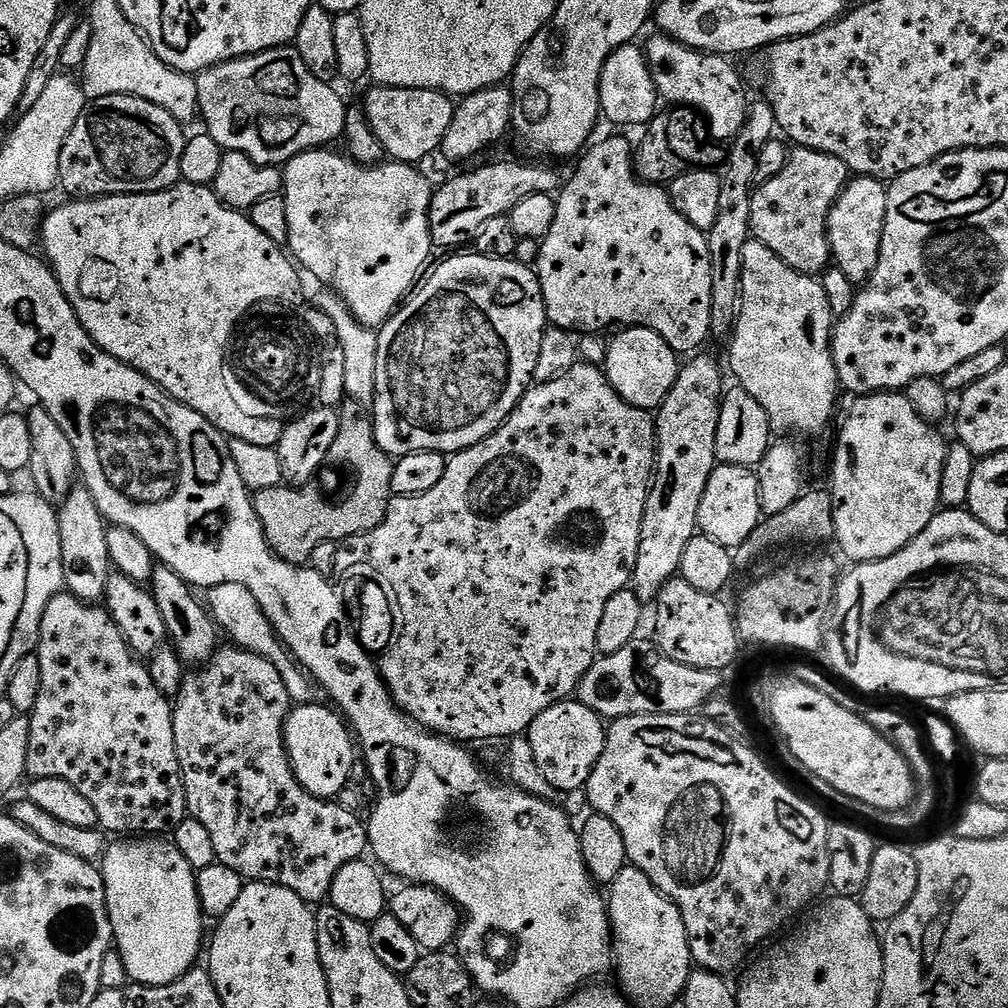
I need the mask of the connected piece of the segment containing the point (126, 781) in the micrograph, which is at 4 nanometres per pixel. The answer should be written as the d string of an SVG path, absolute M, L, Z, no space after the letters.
M63 590L50 598L42 614L40 641L34 651L38 664L42 666L42 690L38 693L38 706L30 713L30 750L26 754L27 775L41 780L42 778L62 778L62 782L70 782L78 794L83 794L90 806L98 813L98 825L105 833L111 834L168 834L188 816L188 803L184 793L184 783L178 762L178 750L174 746L174 722L172 721L173 705L169 697L163 696L154 686L154 678L150 678L147 667L134 655L128 647L128 639L118 630L112 621L107 607L97 606L87 600L80 600L72 592Z

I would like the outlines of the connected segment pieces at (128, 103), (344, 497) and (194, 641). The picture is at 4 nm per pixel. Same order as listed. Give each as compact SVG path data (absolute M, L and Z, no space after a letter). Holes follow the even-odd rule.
M137 96L91 101L78 118L60 159L60 184L76 198L161 192L181 183L185 129L162 106Z
M345 399L338 409L339 430L334 446L327 454L327 462L315 481L302 486L279 486L262 489L254 496L256 513L264 527L264 533L273 552L281 560L307 565L318 546L332 540L347 541L353 536L364 535L384 521L392 499L393 459L378 446L369 407L351 399Z
M158 566L152 572L150 581L152 597L158 602L158 610L162 610L162 619L166 621L168 640L174 645L174 650L180 659L188 666L203 666L212 659L218 647L218 629L211 612L202 603L191 584L173 568ZM176 643L176 644L175 644Z

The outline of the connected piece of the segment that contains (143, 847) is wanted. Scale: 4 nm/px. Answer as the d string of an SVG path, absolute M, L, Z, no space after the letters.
M116 838L116 840L107 845L102 857L102 875L104 878L104 889L106 890L106 904L108 913L110 914L110 922L112 923L112 938L114 941L115 951L120 953L120 957L126 962L126 970L128 971L129 981L145 984L151 988L158 986L166 986L170 982L174 982L178 978L182 978L192 968L197 967L199 958L202 956L202 945L206 940L206 932L204 936L204 923L206 917L204 911L200 909L200 899L198 898L198 890L196 889L196 872L190 866L190 862L186 862L186 858L182 858L182 854L177 850L175 843L168 838Z

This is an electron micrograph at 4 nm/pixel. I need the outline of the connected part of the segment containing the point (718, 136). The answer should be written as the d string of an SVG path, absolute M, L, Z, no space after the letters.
M656 34L656 37L646 44L646 55L656 90L665 101L697 108L708 119L706 128L713 141L731 142L736 139L744 125L750 100L744 97L744 80L736 73L736 68L732 65L735 63L731 59L687 48L663 34Z

